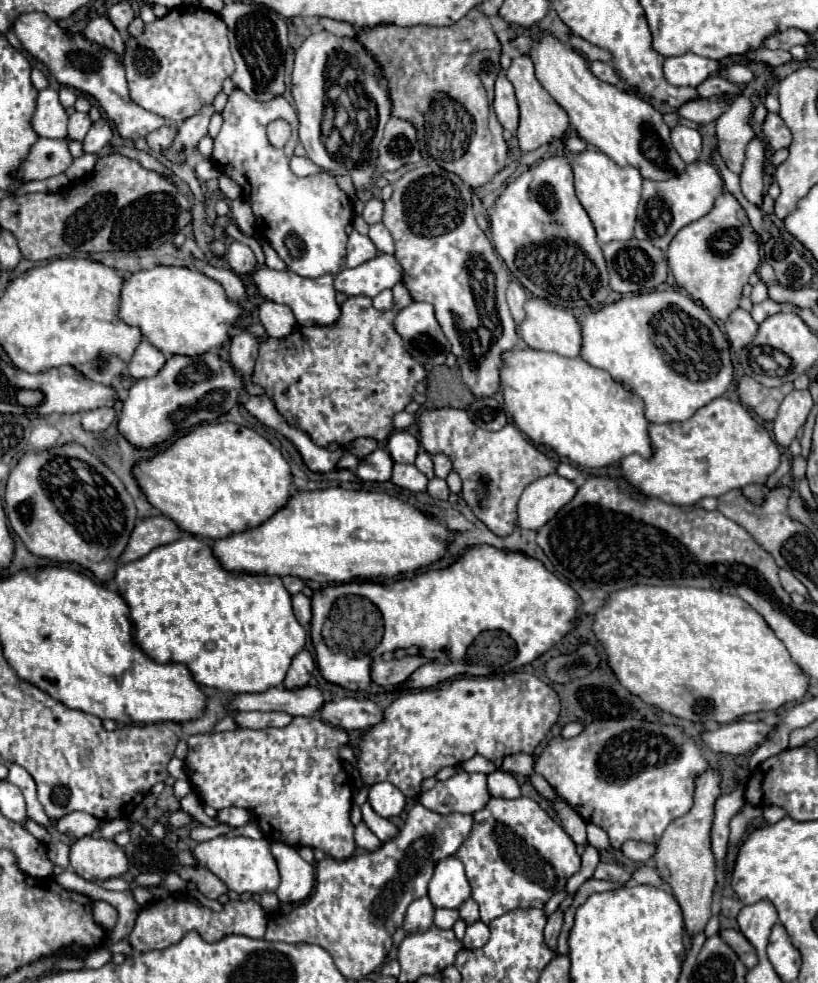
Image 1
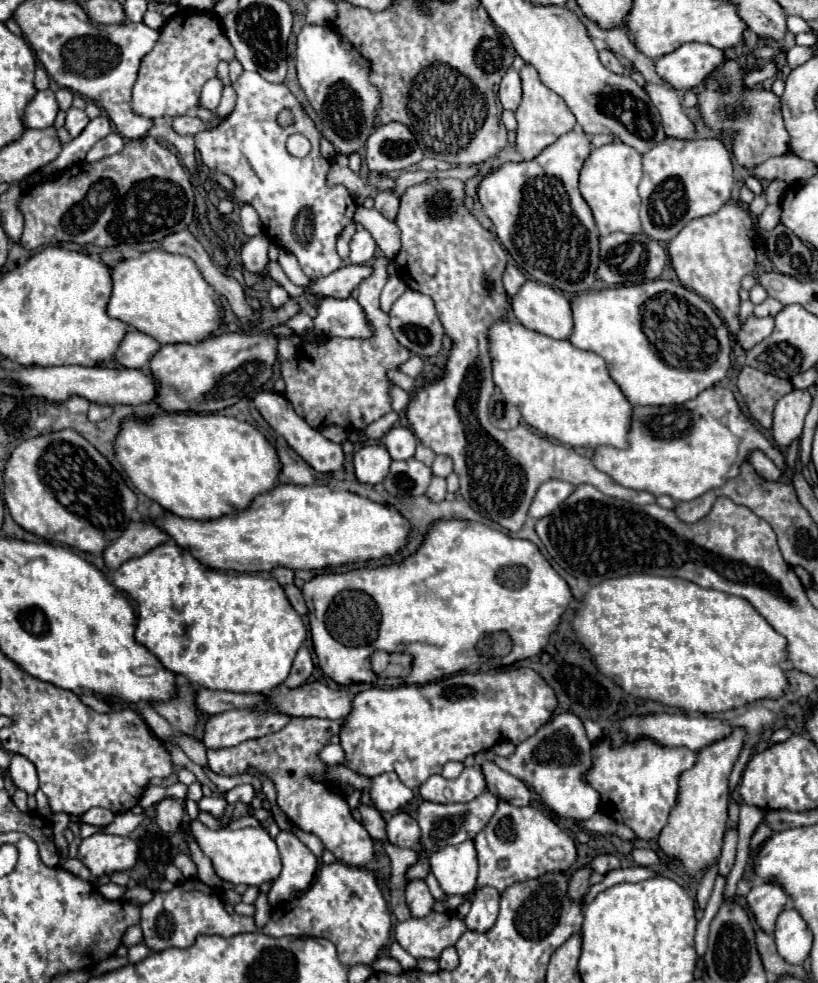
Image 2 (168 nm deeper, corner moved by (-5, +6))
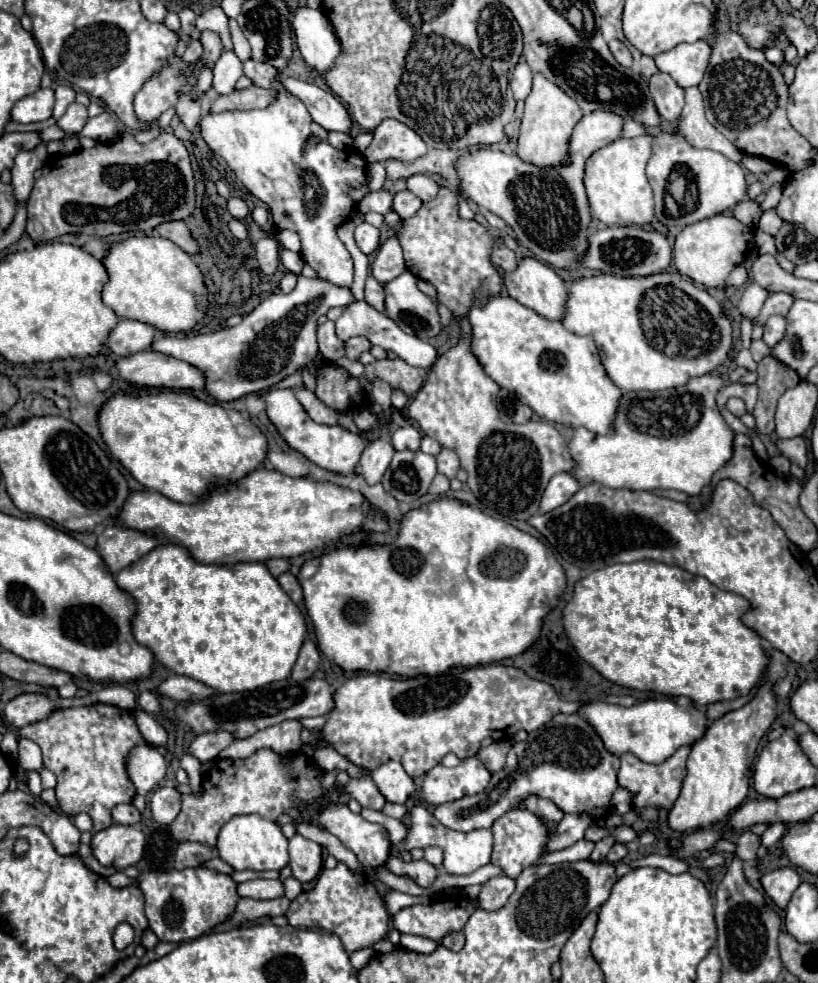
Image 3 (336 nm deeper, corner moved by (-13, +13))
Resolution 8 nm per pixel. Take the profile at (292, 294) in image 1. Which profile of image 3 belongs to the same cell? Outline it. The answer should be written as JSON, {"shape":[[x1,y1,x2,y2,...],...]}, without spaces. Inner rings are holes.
{"shape":[[352,301,350,305,344,307,344,313,336,321,336,335,342,341,348,341,350,337,362,335,362,337,370,339,372,345,380,345,386,351,394,351,400,359,404,359,408,365,414,365,414,367,430,369,432,363,436,361,436,351,430,343,420,341,418,337,408,337,408,333,404,333,388,315,372,309,372,305,368,305,366,301]]}

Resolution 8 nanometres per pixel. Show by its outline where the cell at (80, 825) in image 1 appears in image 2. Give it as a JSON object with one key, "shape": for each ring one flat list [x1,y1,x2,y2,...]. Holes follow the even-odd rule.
{"shape":[[92,808,92,810,88,810,88,812,82,816,82,822,94,824,94,826,98,826,98,828,108,826,112,820,114,820,114,812,108,810,108,808]]}

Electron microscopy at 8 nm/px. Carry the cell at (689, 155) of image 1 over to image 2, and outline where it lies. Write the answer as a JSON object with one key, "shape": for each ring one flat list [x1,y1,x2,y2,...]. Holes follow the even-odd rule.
{"shape":[[646,84,646,92,662,116,666,136,680,138,680,140,694,136,694,124,684,114,684,108,680,104,676,90,660,84]]}

